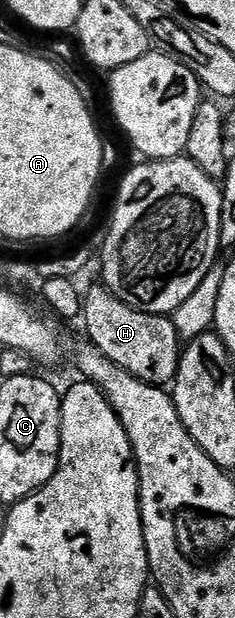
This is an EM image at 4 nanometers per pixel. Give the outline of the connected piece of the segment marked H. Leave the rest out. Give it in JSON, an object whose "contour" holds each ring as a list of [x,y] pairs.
{"contour":[[[97,284],[82,302],[82,323],[87,341],[110,356],[118,368],[138,376],[146,384],[167,387],[175,382],[182,353],[182,339],[171,317],[142,312],[118,300],[102,284]]]}

